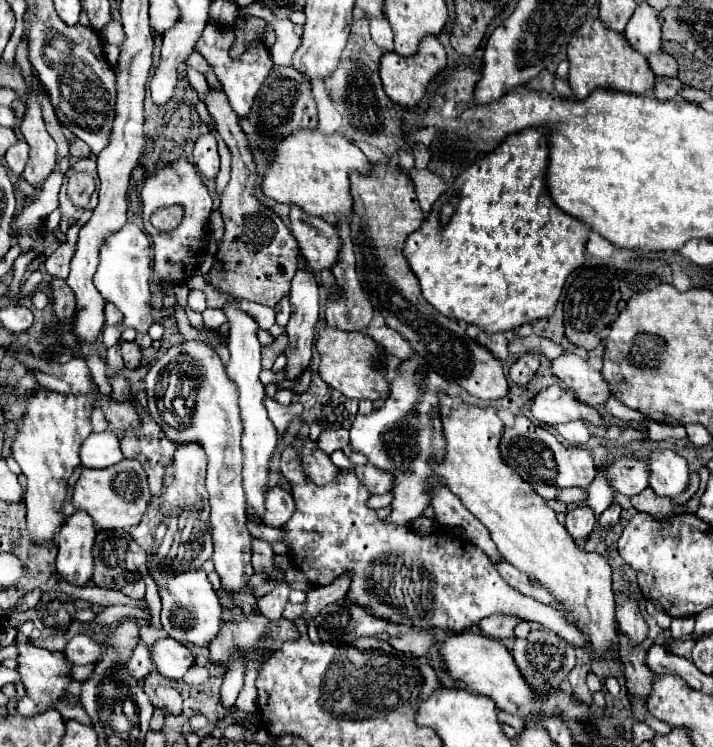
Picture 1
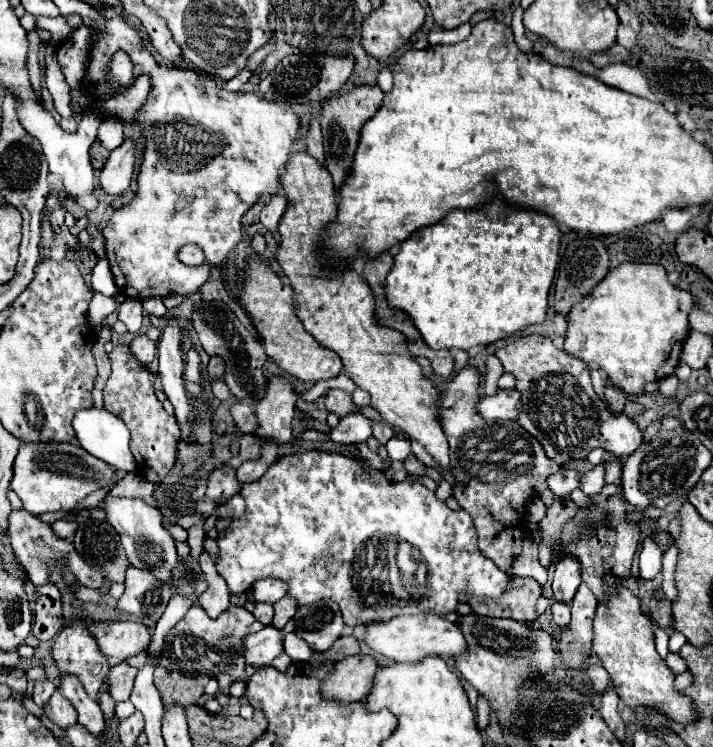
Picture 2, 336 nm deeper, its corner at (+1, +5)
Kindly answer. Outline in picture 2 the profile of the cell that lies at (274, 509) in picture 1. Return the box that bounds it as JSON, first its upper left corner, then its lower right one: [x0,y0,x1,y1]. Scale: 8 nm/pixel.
[205,465,243,499]

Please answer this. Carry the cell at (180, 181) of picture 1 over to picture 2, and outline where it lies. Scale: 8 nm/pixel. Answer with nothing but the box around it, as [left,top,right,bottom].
[85,7,301,299]

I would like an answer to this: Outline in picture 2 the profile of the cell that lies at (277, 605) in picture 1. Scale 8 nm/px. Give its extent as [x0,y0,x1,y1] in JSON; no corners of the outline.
[253,603,273,625]

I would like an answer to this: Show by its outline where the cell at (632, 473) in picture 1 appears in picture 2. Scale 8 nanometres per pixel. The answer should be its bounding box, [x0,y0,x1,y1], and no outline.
[549,467,583,497]

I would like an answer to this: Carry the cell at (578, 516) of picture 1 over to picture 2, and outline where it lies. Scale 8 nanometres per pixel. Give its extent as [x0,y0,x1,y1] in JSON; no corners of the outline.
[553,555,581,603]

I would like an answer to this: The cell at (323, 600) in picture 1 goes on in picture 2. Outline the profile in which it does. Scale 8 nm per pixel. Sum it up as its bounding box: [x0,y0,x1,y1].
[243,625,283,665]

